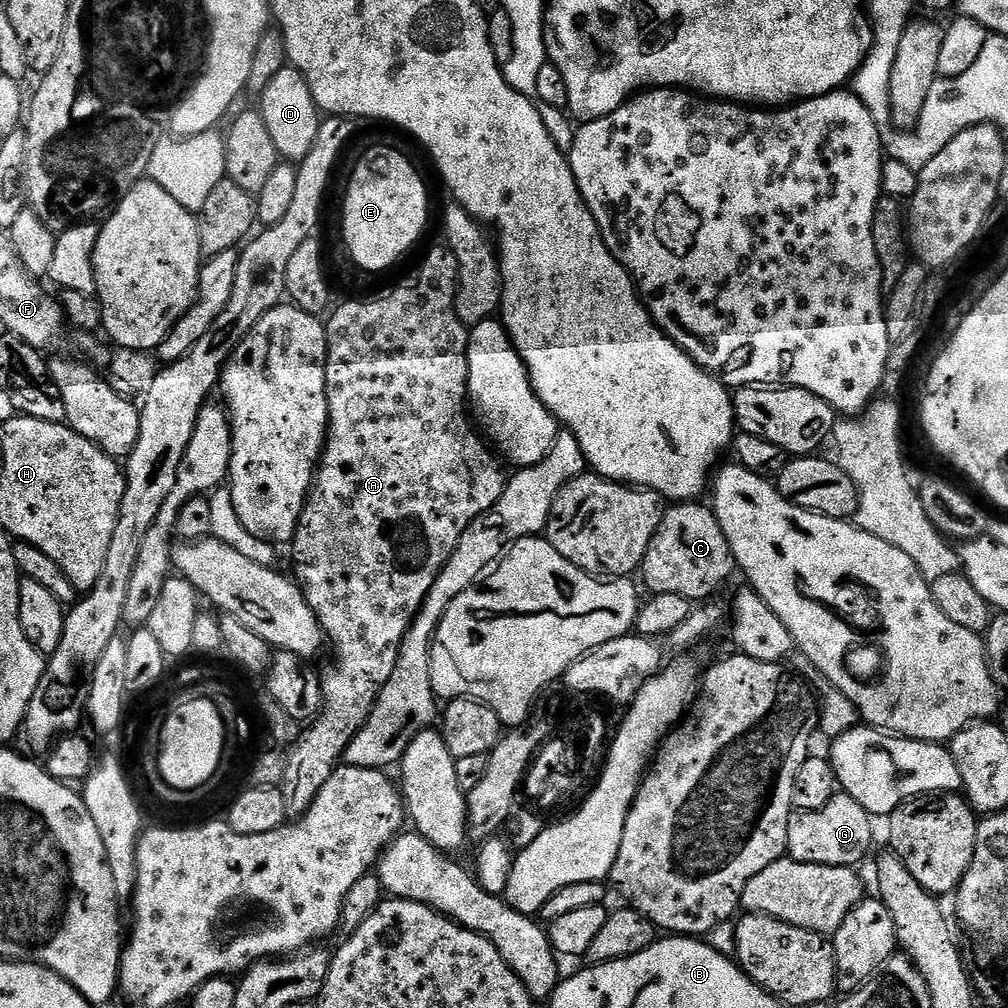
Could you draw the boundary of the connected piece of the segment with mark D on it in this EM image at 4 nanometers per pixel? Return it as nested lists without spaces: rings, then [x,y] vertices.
[[[285,66],[274,74],[270,86],[259,93],[258,111],[266,122],[266,130],[270,130],[270,138],[274,138],[274,146],[281,158],[288,162],[299,162],[310,154],[310,146],[314,146],[314,138],[318,138],[318,130],[322,113],[314,102],[314,94],[310,94],[310,86],[303,74],[291,66]]]

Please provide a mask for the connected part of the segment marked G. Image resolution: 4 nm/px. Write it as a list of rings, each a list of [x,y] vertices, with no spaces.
[[[838,794],[822,810],[793,811],[788,820],[787,855],[814,866],[860,866],[872,848],[873,817],[854,798]]]

